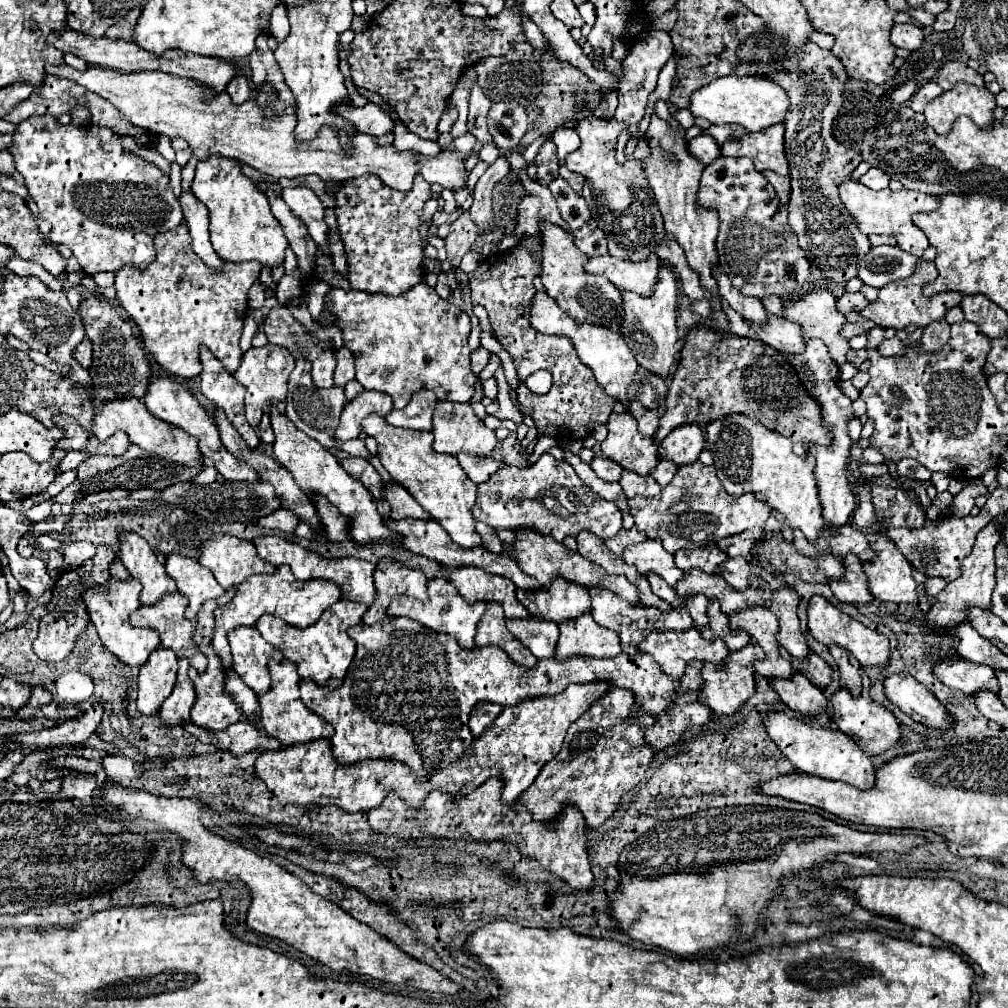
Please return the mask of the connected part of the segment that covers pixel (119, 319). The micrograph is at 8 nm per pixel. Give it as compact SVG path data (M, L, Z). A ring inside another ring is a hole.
M90 295L82 301L80 315L86 335L94 345L94 359L88 371L92 373L92 387L96 389L96 397L102 401L114 401L118 397L136 397L142 401L150 383L150 361L146 359L130 319L112 303L102 301L96 295Z

